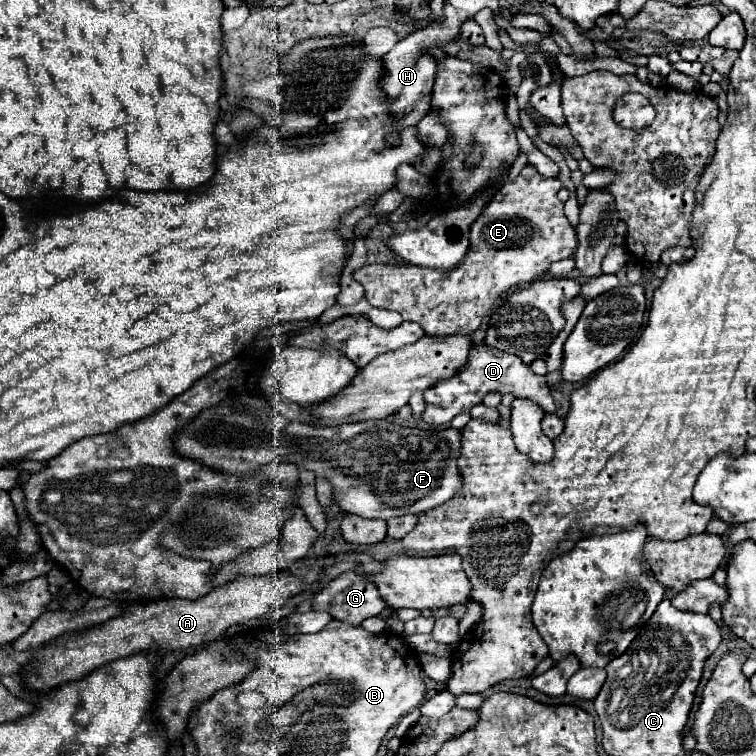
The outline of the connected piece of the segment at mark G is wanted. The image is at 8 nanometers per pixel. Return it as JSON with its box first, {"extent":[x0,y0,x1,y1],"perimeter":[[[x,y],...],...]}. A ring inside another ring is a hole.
{"extent":[313,571,385,625],"perimeter":[[[345,571],[313,599],[313,611],[327,611],[339,621],[359,625],[363,619],[379,615],[385,609],[377,587],[355,571]]]}

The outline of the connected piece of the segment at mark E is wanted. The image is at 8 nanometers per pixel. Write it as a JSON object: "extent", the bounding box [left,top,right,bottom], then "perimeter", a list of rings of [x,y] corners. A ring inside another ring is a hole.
{"extent":[353,163,575,335],"perimeter":[[[527,163],[519,177],[511,183],[505,183],[493,199],[487,203],[483,213],[471,225],[471,243],[469,251],[459,265],[451,271],[435,271],[413,265],[363,265],[353,273],[353,279],[365,287],[365,299],[377,309],[389,309],[403,315],[405,321],[415,321],[423,327],[427,335],[471,335],[479,329],[485,313],[501,299],[505,293],[525,287],[541,279],[549,265],[561,259],[569,259],[575,253],[575,229],[563,213],[563,201],[557,197],[561,189],[559,179],[543,177],[535,165]]]}

